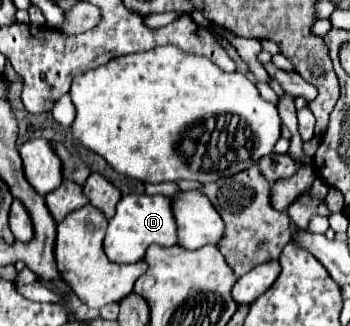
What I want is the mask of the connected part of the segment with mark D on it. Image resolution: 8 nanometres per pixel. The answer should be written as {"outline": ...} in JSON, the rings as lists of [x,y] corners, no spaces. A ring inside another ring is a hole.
{"outline":[[[122,195],[116,207],[116,215],[108,223],[104,251],[114,263],[136,263],[144,259],[146,249],[158,243],[162,247],[172,247],[178,243],[178,225],[174,219],[172,199],[164,195]]]}

